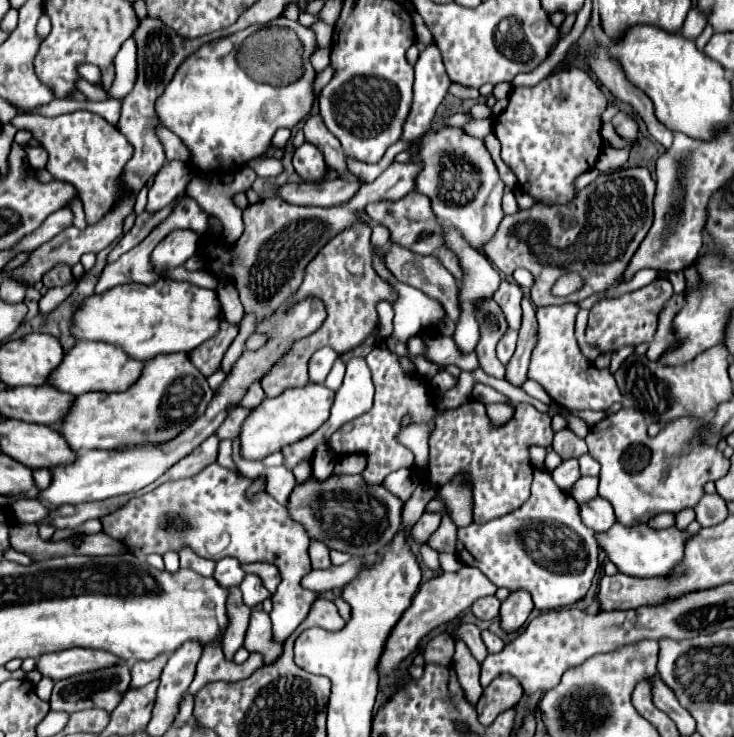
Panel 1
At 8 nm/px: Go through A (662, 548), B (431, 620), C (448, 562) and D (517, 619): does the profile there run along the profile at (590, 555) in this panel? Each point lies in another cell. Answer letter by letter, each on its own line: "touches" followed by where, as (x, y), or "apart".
A: touches (597, 541)
B: touches (483, 573)
C: touches (459, 559)
D: touches (528, 594)

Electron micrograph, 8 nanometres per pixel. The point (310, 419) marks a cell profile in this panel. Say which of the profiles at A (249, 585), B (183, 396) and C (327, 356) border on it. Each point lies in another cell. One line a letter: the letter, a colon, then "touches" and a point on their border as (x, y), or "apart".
A: apart
B: apart
C: touches (316, 383)

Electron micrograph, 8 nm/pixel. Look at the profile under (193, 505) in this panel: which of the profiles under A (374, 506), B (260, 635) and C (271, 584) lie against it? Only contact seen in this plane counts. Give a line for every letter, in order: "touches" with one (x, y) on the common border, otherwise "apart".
A: touches (298, 522)
B: touches (272, 630)
C: touches (271, 563)

